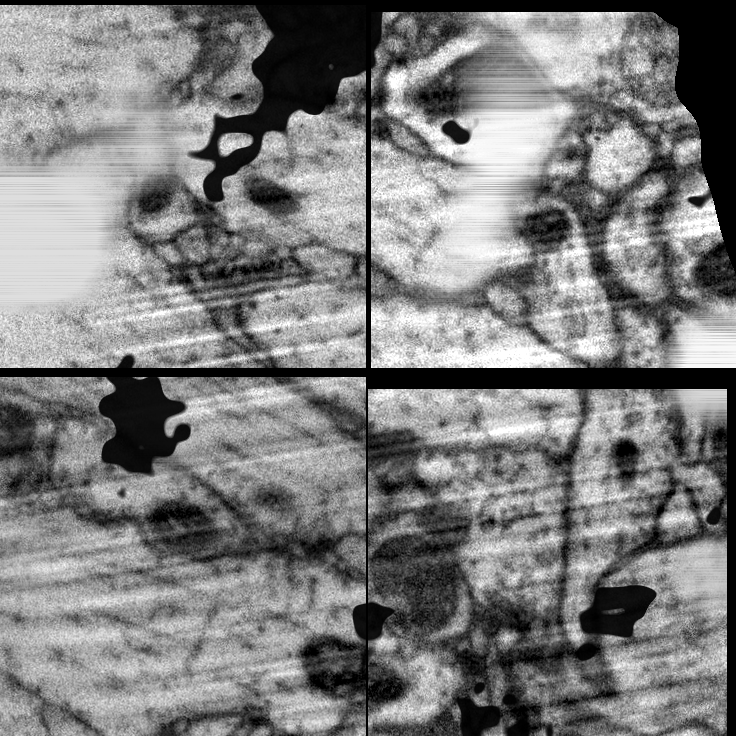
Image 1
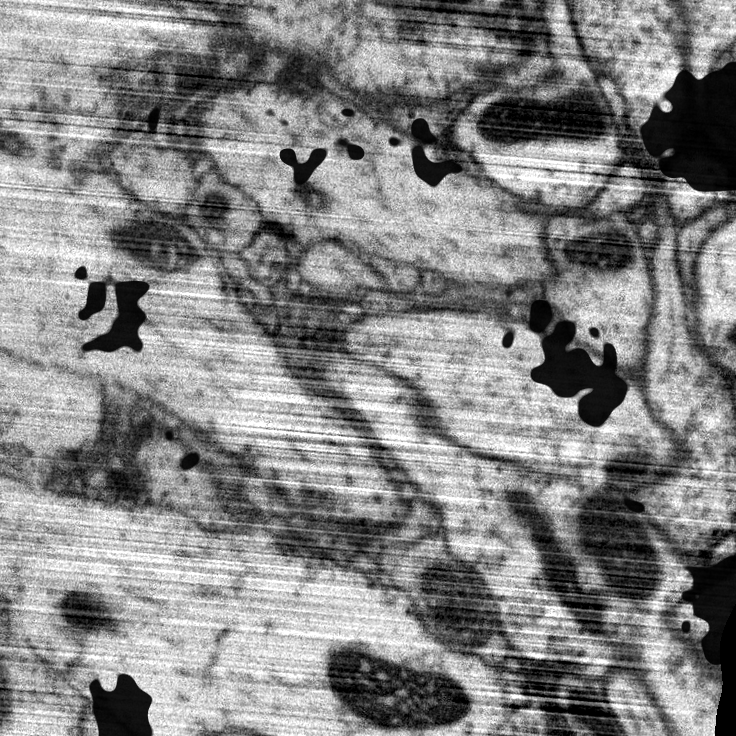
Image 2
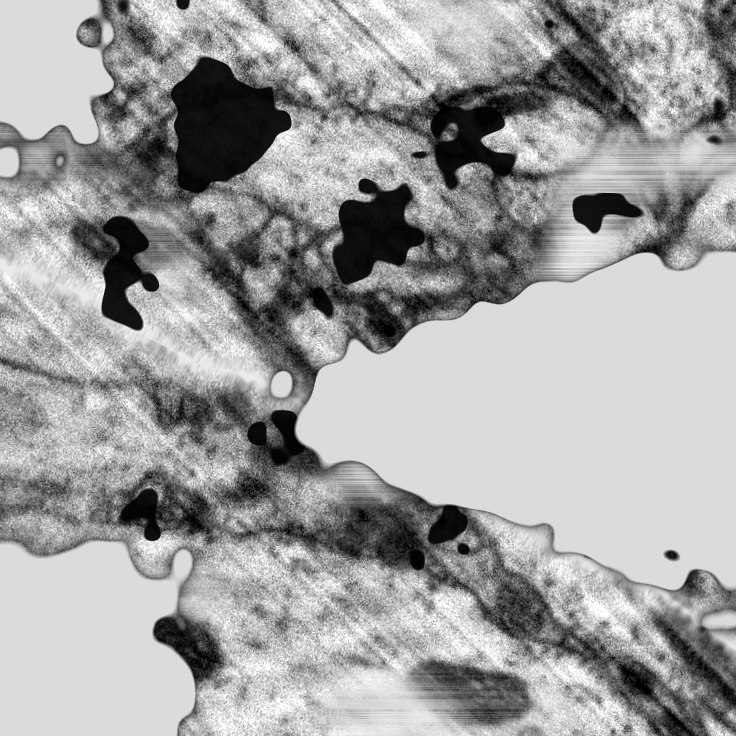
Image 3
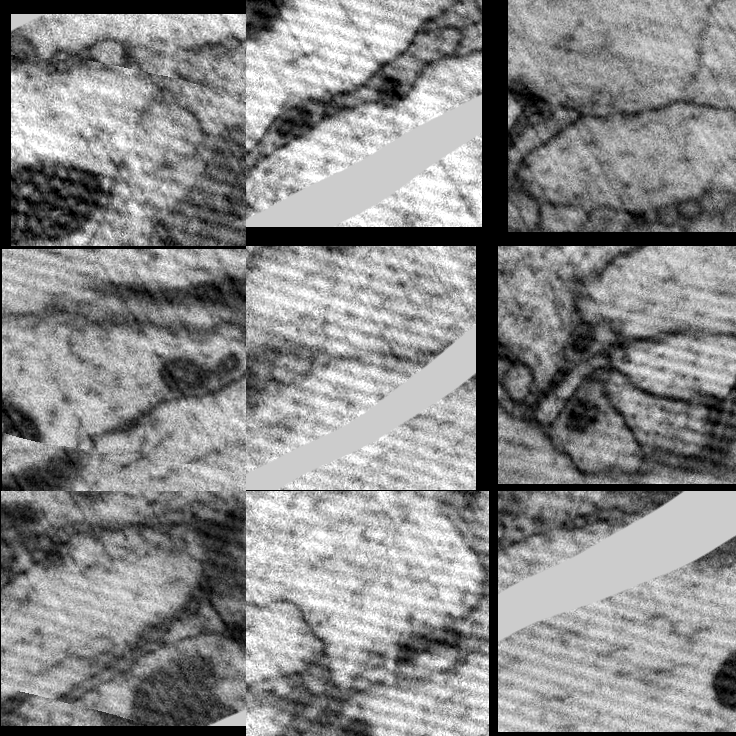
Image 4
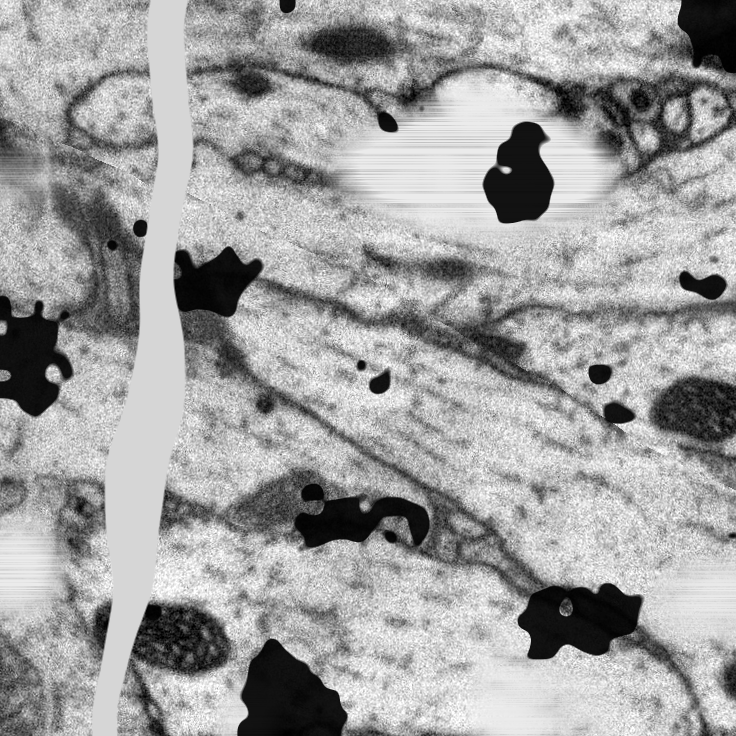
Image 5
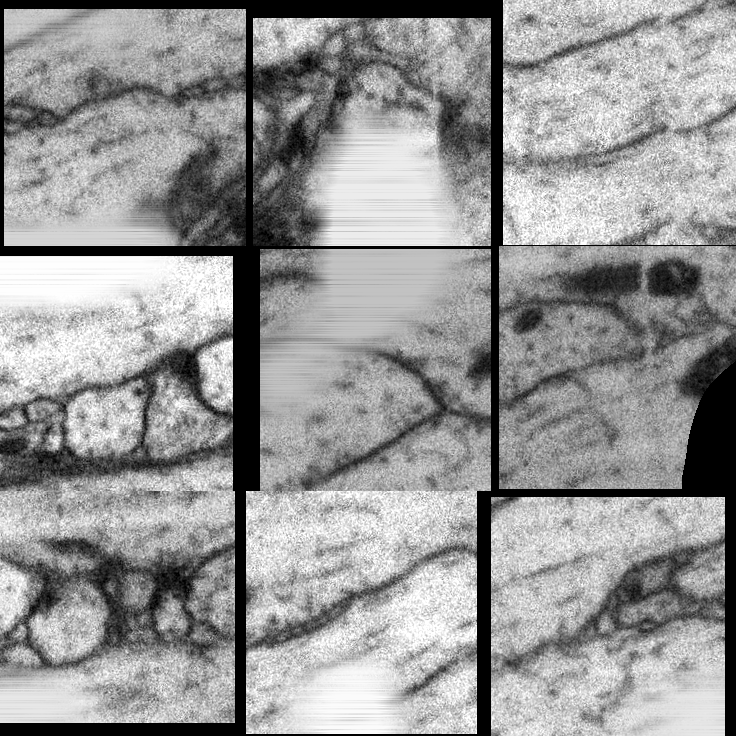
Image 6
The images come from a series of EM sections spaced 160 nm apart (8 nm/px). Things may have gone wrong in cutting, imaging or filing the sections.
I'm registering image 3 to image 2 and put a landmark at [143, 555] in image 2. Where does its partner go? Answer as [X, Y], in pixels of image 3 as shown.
[198, 573]

